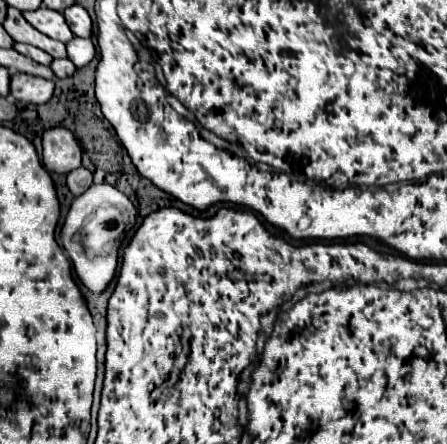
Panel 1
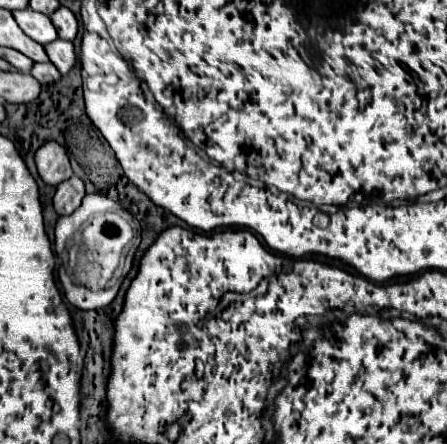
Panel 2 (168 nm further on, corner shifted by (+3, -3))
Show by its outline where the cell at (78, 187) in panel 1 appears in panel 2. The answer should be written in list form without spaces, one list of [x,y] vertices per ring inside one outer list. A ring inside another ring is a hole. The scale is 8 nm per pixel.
[[[73,175],[69,181],[57,185],[57,193],[53,197],[55,211],[59,215],[69,215],[81,205],[83,197],[85,197],[85,183]]]

